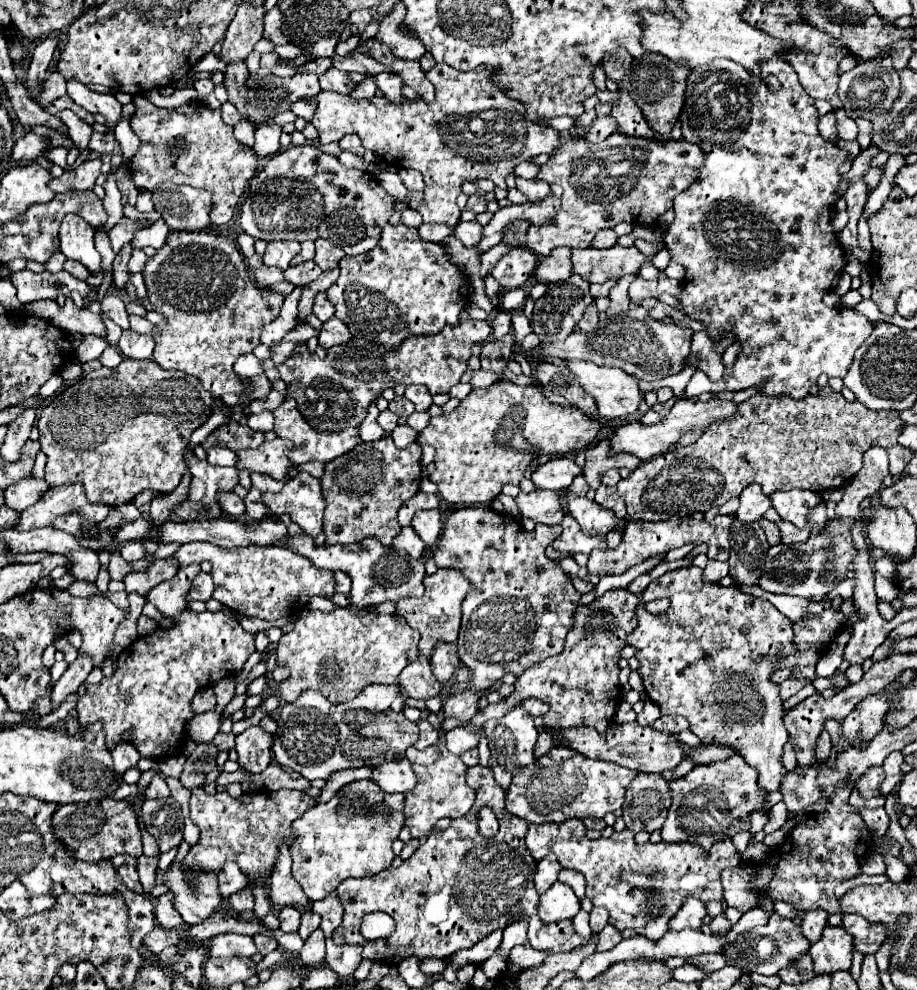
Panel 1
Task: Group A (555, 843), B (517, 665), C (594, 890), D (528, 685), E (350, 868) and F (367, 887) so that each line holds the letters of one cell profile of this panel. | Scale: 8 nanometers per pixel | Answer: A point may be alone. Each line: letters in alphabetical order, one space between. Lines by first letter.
A C
B
D
E
F

